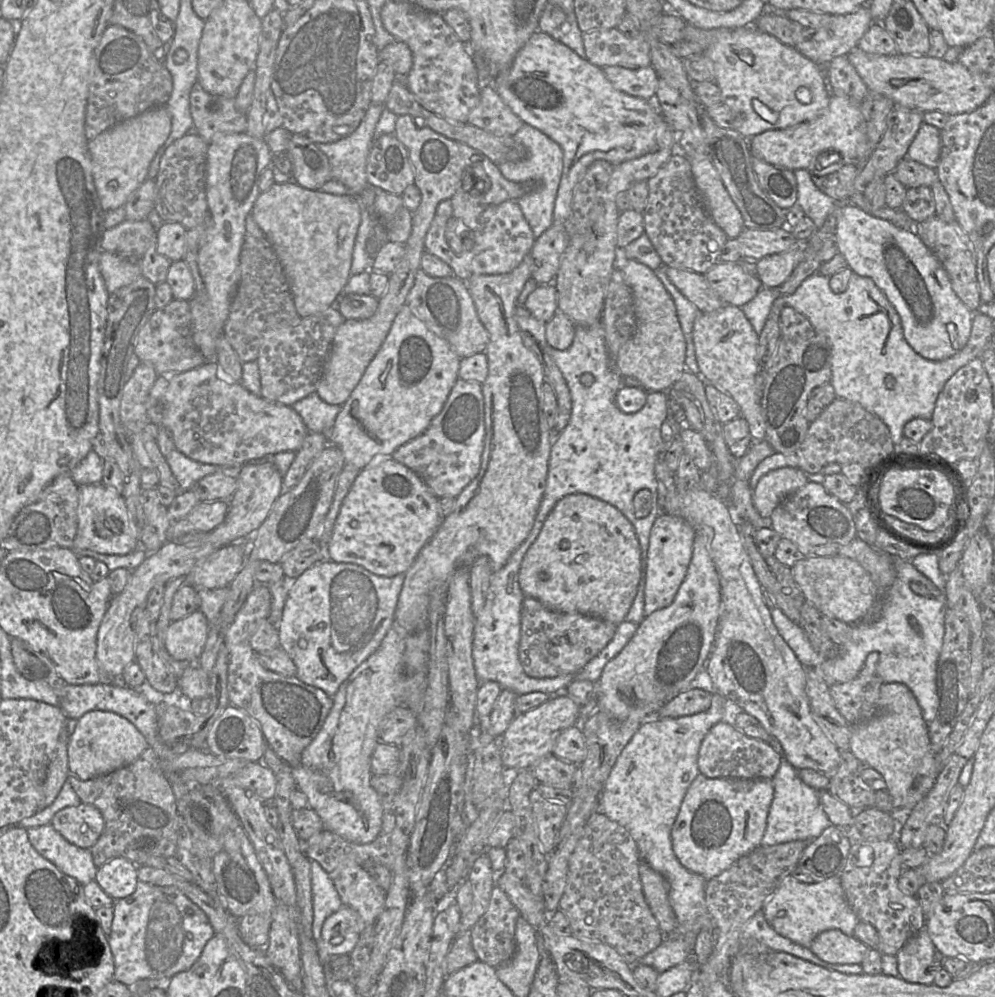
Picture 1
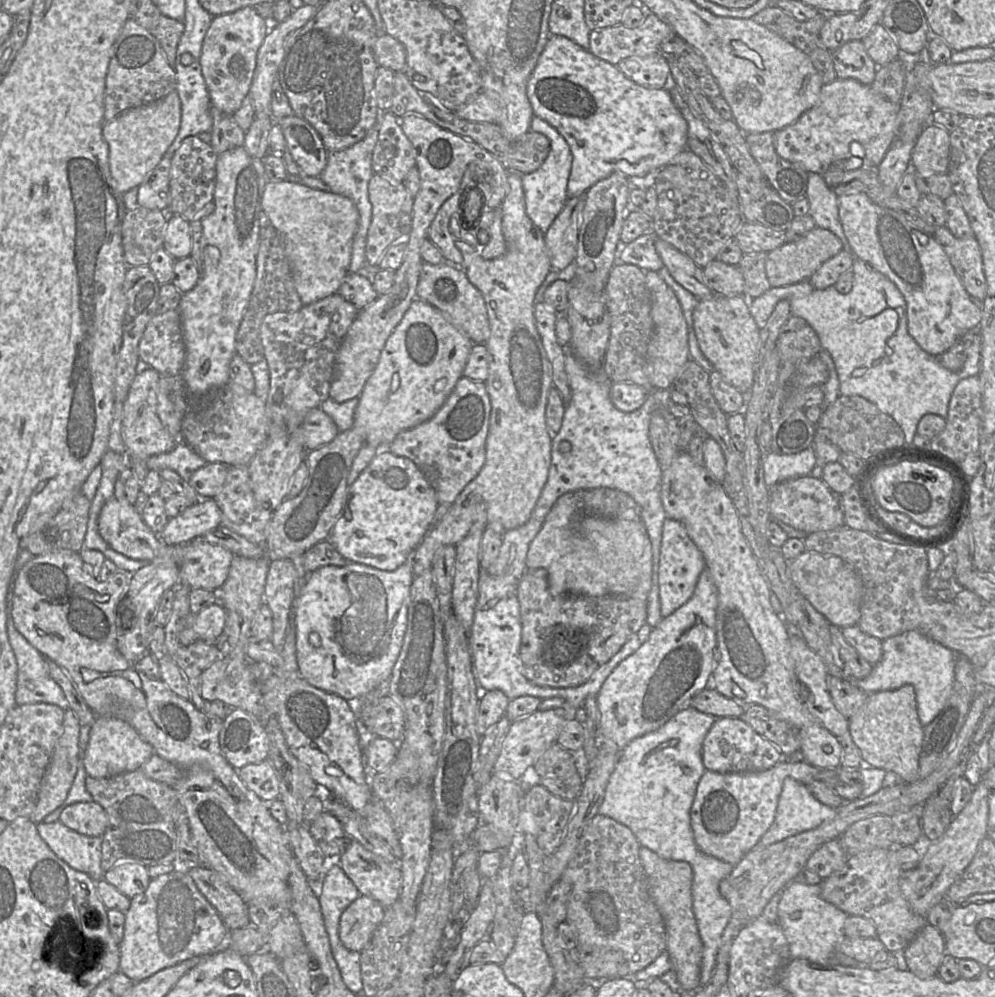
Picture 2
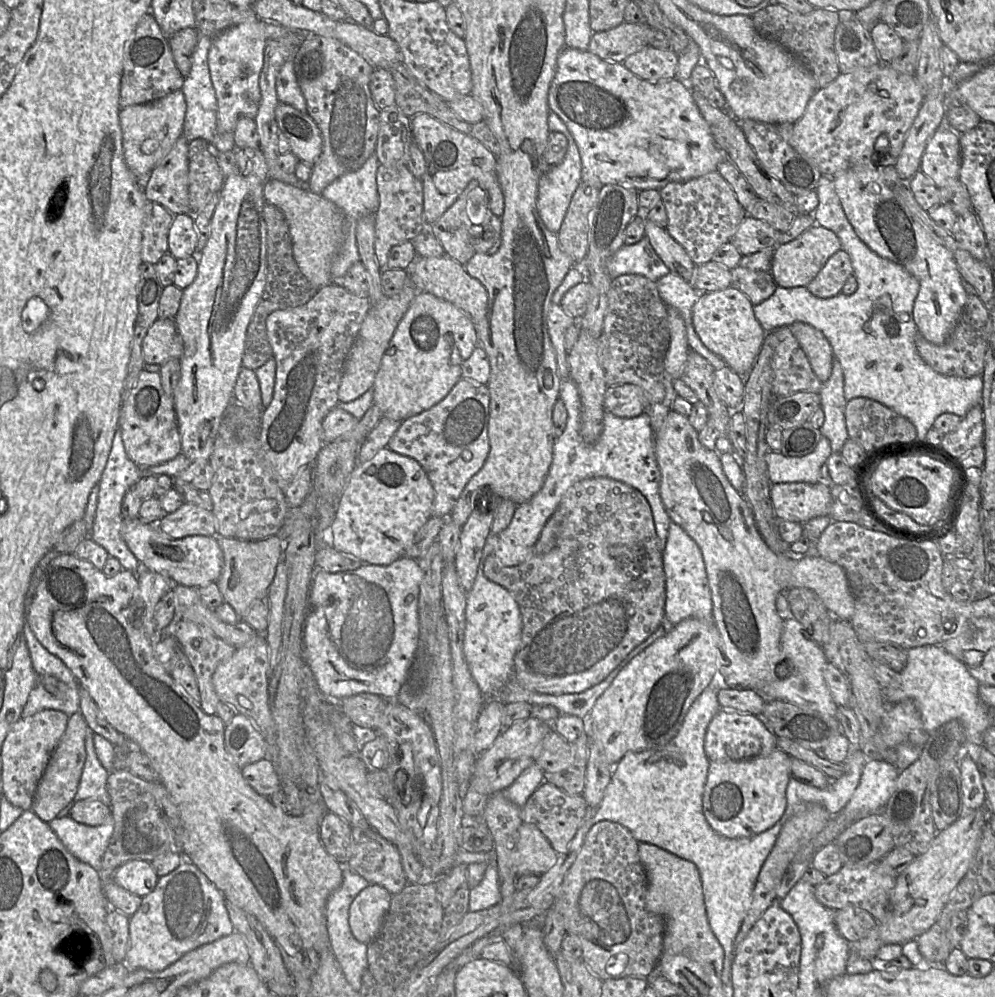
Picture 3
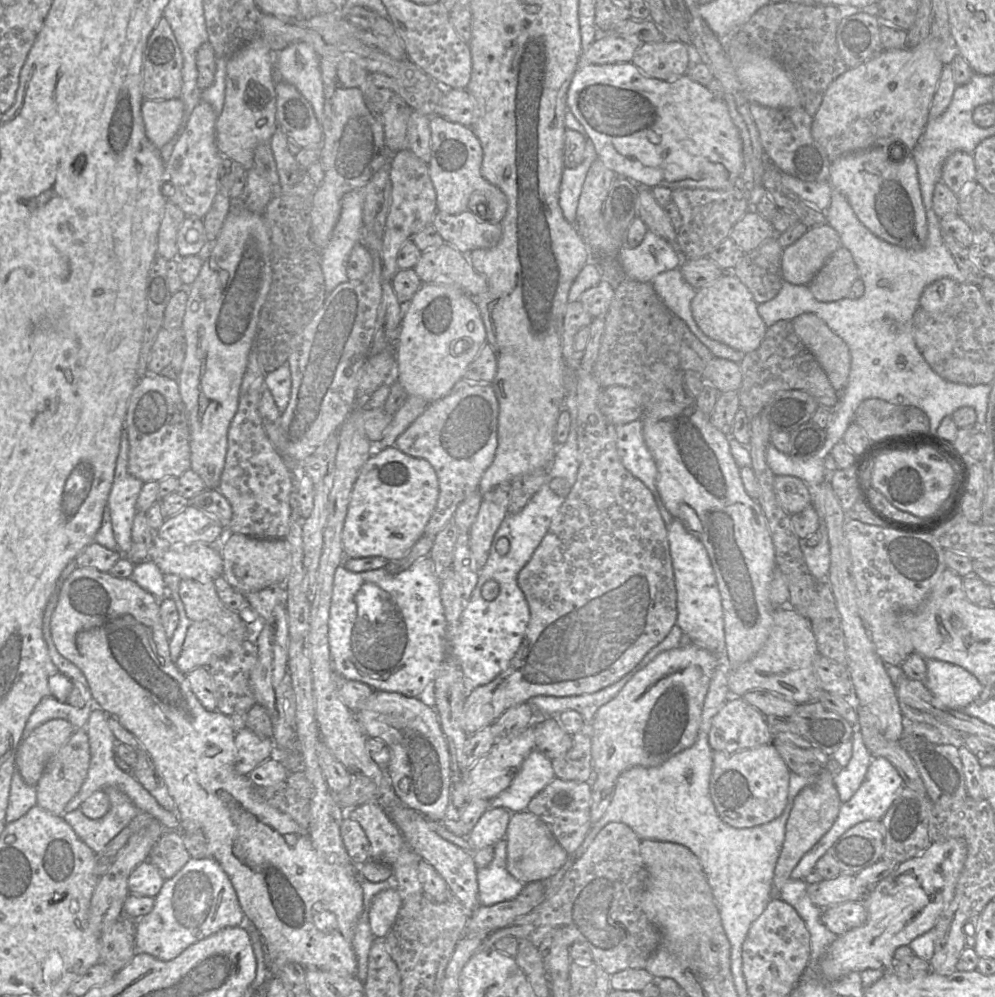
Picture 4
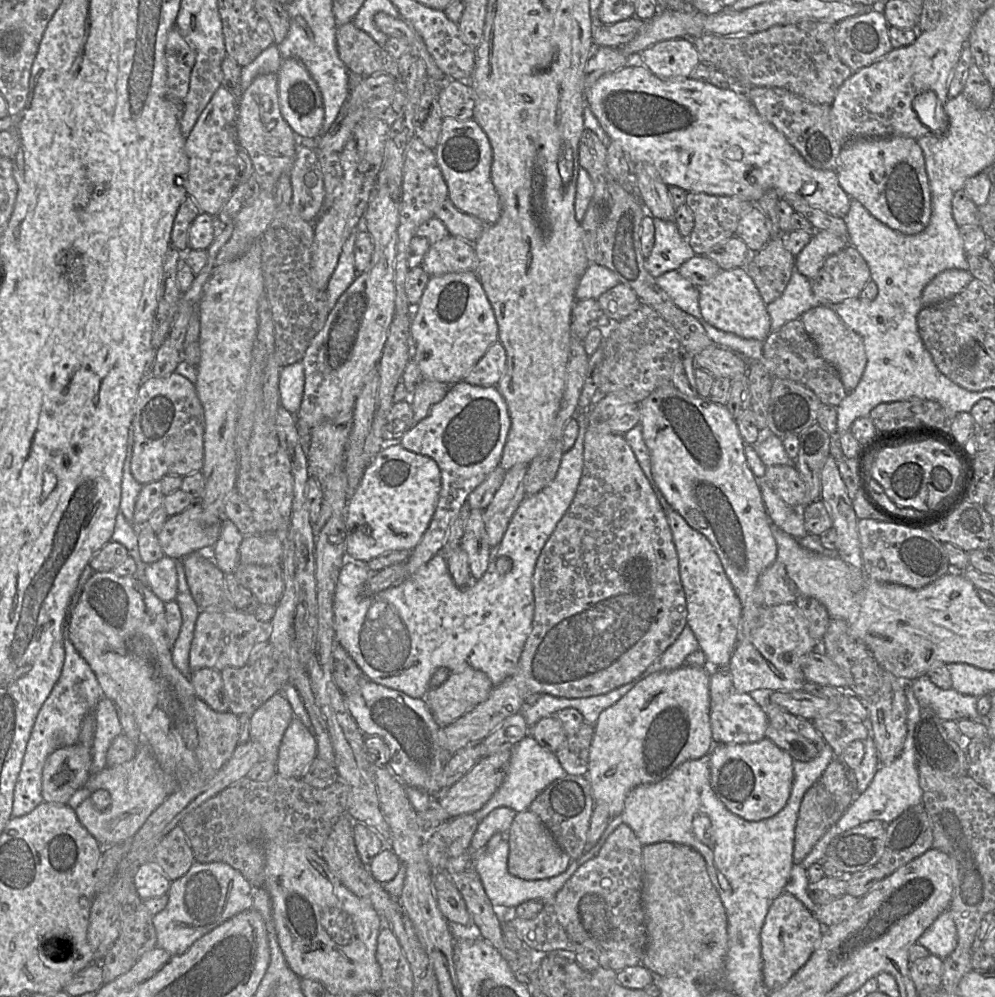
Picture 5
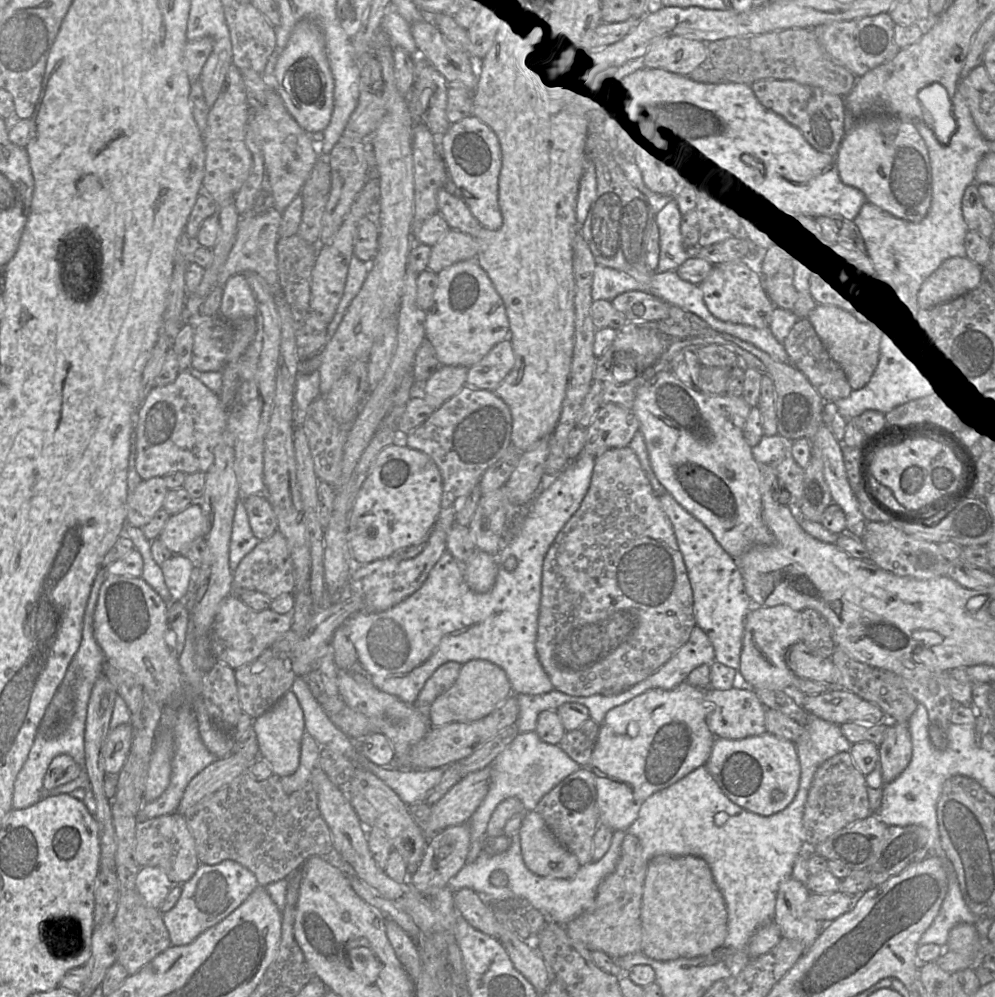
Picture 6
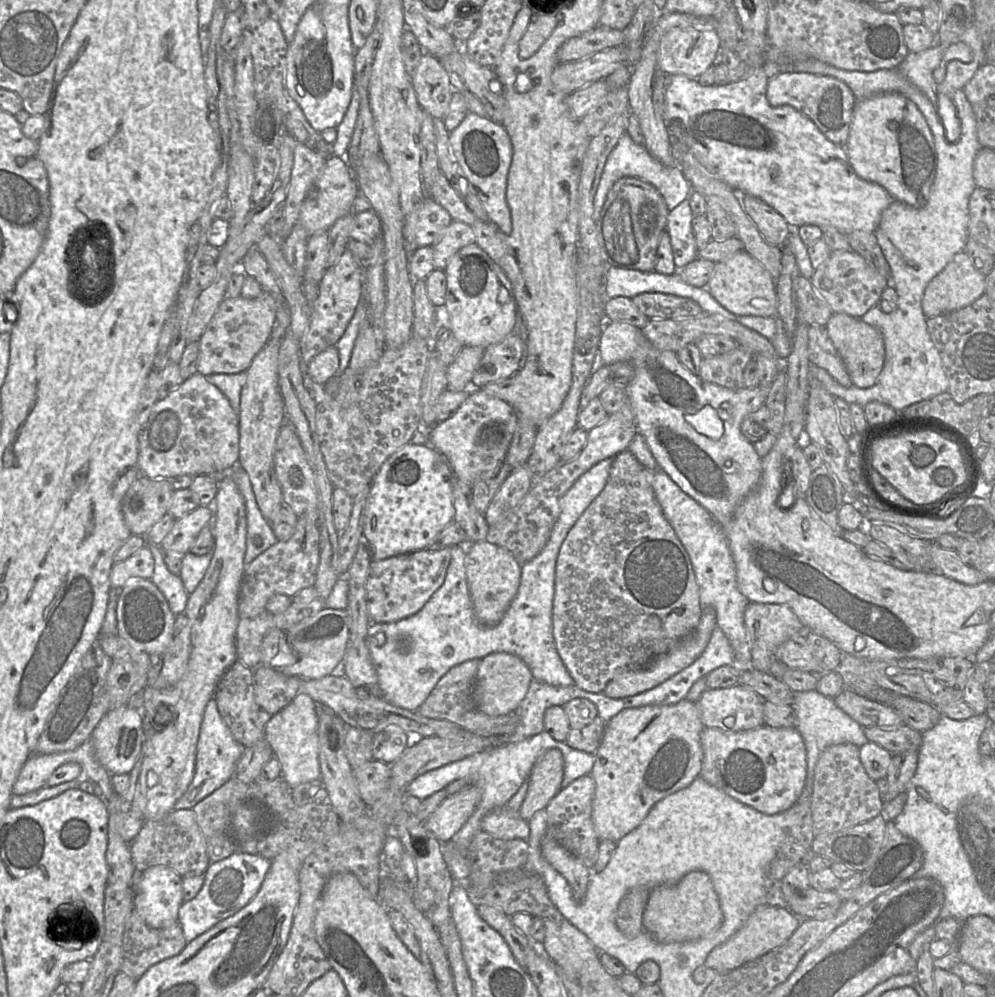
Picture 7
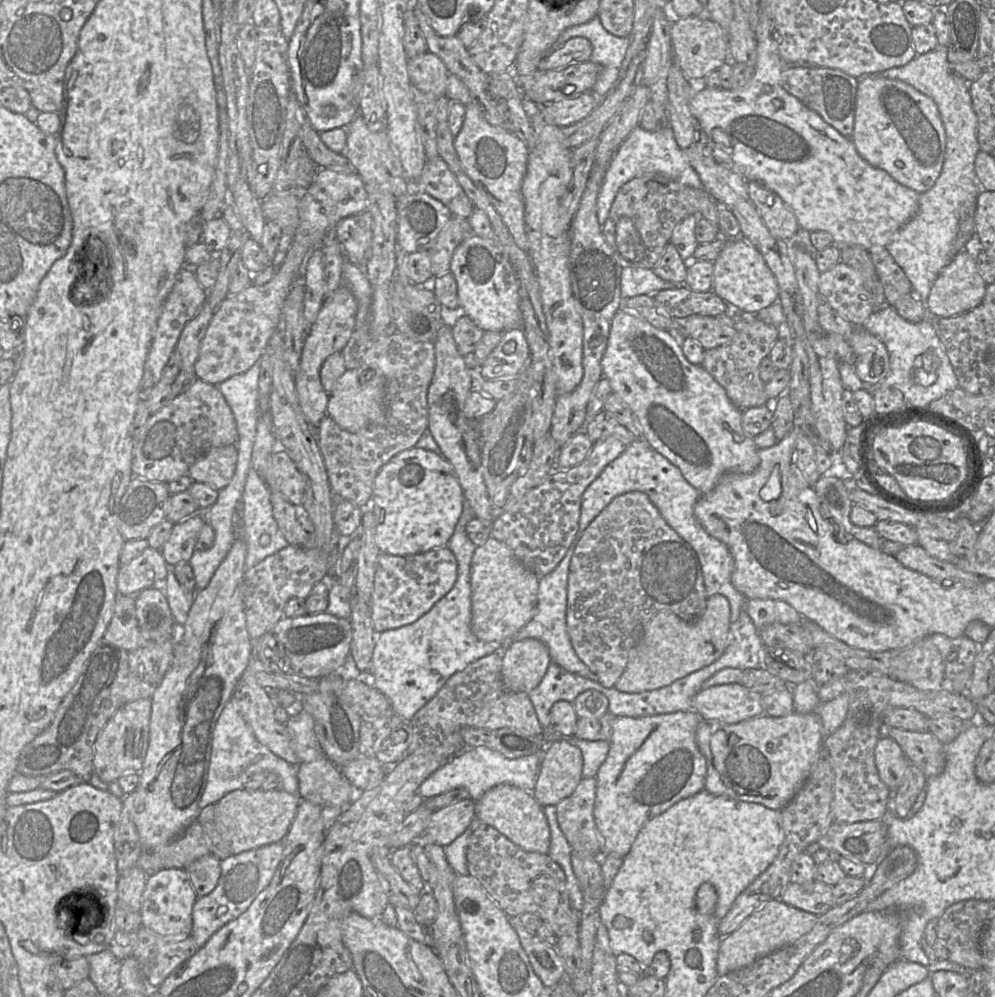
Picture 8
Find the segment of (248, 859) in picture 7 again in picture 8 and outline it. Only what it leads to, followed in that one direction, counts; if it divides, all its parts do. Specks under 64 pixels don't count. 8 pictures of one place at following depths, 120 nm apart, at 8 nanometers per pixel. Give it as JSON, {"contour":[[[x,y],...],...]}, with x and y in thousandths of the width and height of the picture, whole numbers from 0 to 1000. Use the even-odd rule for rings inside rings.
{"contour":[[[279,844],[238,858],[232,858],[222,863],[222,878],[218,889],[210,897],[200,900],[194,909],[193,933],[191,938],[196,944],[198,953],[204,950],[221,931],[245,916],[255,902],[270,888],[283,863],[284,852],[283,844]]]}

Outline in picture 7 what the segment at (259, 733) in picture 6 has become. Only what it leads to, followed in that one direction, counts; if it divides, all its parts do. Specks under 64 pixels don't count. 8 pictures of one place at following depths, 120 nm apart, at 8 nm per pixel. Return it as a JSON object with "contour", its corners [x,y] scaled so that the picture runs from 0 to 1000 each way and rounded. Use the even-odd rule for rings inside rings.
{"contour":[[[301,694],[283,712],[273,717],[266,727],[265,742],[280,763],[282,779],[292,790],[308,784],[322,784],[319,730],[319,706],[304,694]]]}

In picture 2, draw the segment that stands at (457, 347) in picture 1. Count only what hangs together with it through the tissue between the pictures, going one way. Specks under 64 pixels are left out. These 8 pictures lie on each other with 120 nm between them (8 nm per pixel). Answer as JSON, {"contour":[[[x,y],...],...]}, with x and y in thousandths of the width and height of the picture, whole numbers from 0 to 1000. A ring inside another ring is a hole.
{"contour":[[[445,263],[440,266],[425,264],[419,298],[441,311],[447,319],[476,345],[487,345],[492,337],[487,301],[483,293],[470,281],[463,268]]]}

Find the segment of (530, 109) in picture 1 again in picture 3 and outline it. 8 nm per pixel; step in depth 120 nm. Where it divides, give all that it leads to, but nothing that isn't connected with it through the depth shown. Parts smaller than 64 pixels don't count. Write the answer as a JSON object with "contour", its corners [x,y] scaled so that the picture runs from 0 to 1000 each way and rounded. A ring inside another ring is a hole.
{"contour":[[[569,47],[565,51],[561,58],[560,70],[552,89],[551,103],[553,112],[559,113],[564,118],[580,144],[585,162],[584,183],[598,187],[606,187],[611,184],[625,185],[636,188],[641,192],[648,190],[663,191],[674,183],[688,183],[721,172],[722,164],[730,157],[719,143],[713,125],[705,115],[696,99],[693,84],[685,83],[679,78],[652,82],[636,74],[626,63],[607,60],[591,50],[585,51]]]}

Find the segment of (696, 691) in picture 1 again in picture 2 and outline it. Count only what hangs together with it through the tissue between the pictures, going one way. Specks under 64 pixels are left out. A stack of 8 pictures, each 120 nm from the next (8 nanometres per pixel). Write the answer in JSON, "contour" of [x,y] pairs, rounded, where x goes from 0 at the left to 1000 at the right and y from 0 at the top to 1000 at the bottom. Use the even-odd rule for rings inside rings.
{"contour":[[[707,691],[692,703],[692,708],[704,714],[723,719],[745,719],[749,709],[724,696],[720,691]]]}

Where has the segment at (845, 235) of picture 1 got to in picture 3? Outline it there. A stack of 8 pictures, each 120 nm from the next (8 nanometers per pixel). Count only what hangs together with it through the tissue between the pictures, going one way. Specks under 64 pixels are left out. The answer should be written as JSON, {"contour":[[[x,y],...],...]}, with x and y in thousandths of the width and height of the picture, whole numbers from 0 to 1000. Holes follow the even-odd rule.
{"contour":[[[892,165],[880,169],[854,168],[836,178],[836,182],[847,212],[863,240],[878,254],[906,266],[924,282],[924,292],[918,306],[918,320],[923,334],[940,346],[951,343],[966,317],[972,294],[967,286],[967,279],[958,253],[943,244],[930,232],[903,195],[904,186],[908,186],[909,182],[913,181],[904,178],[898,165]]]}

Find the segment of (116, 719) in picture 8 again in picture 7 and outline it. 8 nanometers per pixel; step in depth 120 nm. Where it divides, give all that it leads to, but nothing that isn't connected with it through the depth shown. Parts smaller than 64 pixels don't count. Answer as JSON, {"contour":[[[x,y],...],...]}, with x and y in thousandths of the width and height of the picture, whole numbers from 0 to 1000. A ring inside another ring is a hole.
{"contour":[[[123,708],[107,715],[92,736],[97,762],[113,777],[132,774],[141,758],[144,743],[144,716],[130,708]]]}

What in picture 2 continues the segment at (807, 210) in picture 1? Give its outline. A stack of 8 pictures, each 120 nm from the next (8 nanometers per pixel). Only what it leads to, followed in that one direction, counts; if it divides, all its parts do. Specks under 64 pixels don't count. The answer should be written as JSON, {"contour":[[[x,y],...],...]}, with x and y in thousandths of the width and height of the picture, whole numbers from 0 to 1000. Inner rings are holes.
{"contour":[[[813,173],[809,198],[813,202],[812,215],[817,218],[820,227],[835,232],[845,241],[846,250],[848,250],[849,252],[854,252],[853,244],[849,238],[843,220],[842,197],[831,187],[826,175]]]}

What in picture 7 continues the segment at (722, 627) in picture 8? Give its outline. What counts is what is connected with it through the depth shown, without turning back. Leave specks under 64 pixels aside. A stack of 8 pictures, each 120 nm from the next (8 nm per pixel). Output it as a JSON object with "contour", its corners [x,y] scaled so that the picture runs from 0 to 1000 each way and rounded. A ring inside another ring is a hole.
{"contour":[[[707,609],[704,624],[689,640],[683,642],[671,654],[658,659],[646,671],[620,675],[605,694],[615,701],[625,701],[655,691],[694,667],[709,652],[717,632],[721,629],[720,613],[717,609]]]}

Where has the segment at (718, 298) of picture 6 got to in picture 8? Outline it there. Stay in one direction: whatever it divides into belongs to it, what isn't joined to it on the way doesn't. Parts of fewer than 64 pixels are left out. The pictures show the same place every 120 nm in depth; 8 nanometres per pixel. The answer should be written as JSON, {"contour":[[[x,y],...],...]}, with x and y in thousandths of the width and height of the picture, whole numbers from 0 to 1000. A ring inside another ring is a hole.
{"contour":[[[749,240],[731,241],[718,265],[716,291],[726,299],[739,314],[759,317],[765,311],[783,301],[781,281],[771,267],[766,255]]]}

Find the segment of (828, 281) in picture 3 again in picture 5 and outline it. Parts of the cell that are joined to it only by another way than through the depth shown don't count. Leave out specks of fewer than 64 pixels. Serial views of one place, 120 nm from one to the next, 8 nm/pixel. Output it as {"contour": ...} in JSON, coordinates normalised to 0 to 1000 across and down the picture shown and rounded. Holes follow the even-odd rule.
{"contour":[[[851,246],[842,254],[831,259],[822,276],[815,281],[815,290],[826,306],[838,306],[850,300],[862,299],[874,281],[871,264],[857,247]]]}

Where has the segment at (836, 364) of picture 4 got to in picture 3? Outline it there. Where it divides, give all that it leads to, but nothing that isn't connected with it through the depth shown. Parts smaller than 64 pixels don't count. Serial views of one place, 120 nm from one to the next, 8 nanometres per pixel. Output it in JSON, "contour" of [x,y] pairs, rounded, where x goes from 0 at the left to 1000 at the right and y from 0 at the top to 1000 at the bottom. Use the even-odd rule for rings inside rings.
{"contour":[[[798,323],[793,329],[809,353],[818,375],[826,384],[831,382],[836,373],[838,356],[830,338],[807,323]]]}

